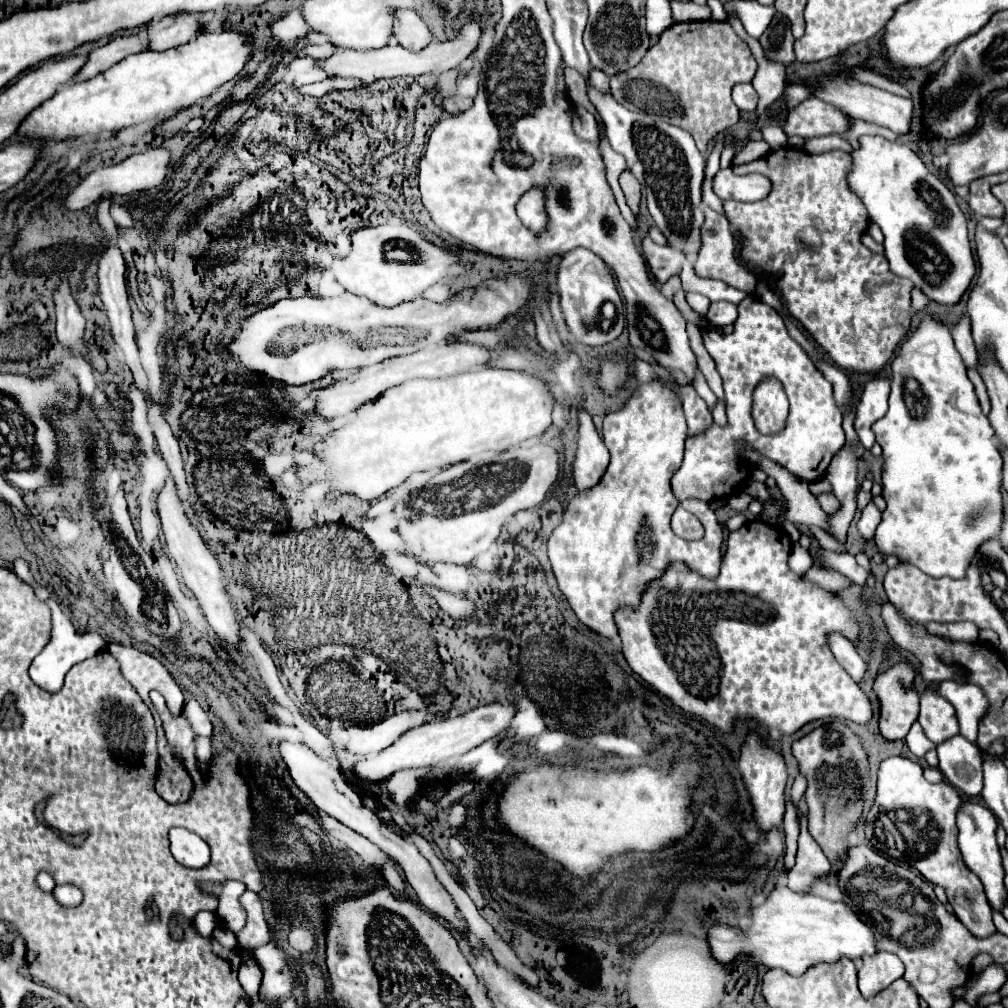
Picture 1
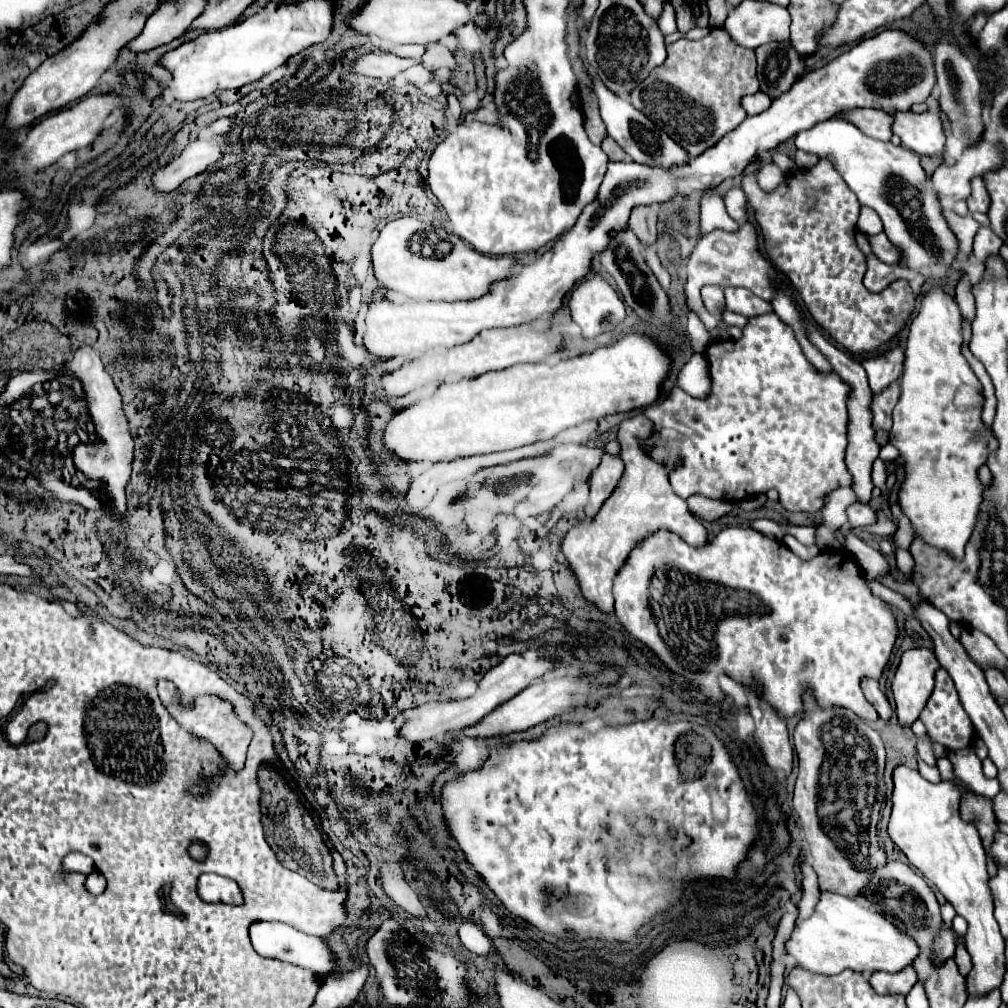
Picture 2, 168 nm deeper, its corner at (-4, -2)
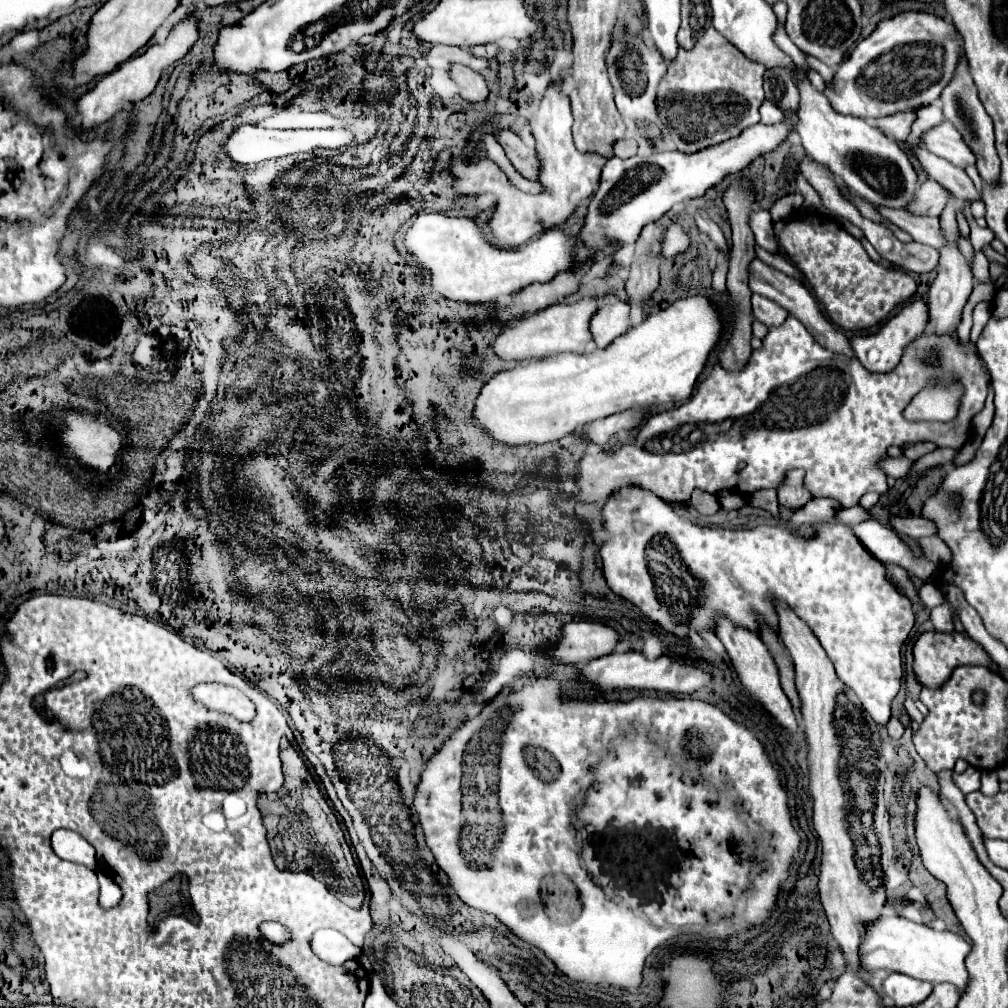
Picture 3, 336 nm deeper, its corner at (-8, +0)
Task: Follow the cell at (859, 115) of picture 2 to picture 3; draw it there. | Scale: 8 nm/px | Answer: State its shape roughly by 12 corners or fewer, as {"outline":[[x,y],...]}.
{"outline":[[914,112],[876,118],[874,126],[896,142],[904,142]]}

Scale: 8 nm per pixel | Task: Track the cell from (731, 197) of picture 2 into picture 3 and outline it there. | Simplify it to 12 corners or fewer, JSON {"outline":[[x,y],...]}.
{"outline":[[768,210],[750,214],[756,244],[778,252]]}

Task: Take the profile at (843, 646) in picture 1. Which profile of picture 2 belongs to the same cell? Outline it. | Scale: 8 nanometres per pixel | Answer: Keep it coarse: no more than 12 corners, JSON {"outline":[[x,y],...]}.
{"outline":[[864,680],[862,690],[884,722],[892,718],[886,696],[876,680]]}

